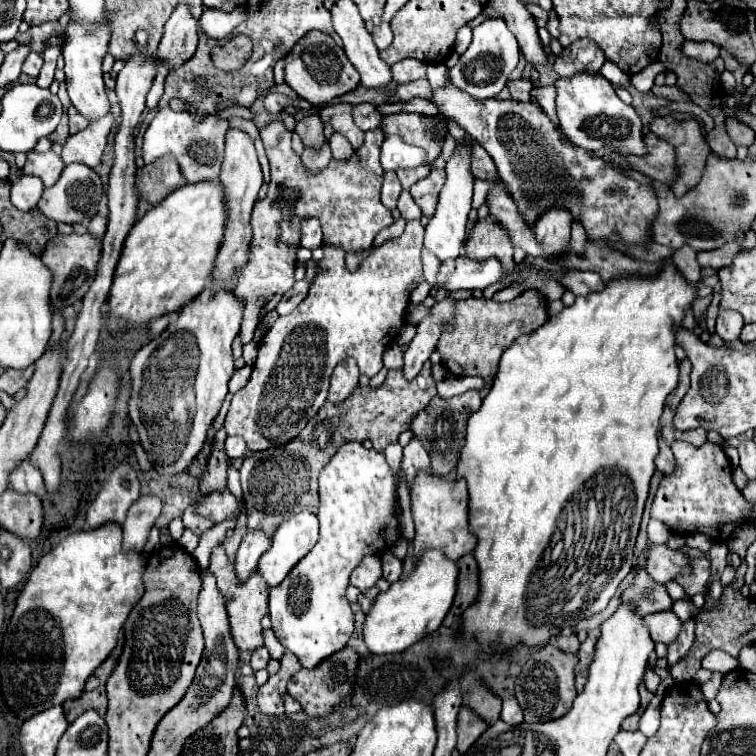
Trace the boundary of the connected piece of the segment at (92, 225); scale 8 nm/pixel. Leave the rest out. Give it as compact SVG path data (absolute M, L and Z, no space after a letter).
M97 214L97 216L91 218L91 222L89 222L89 232L101 238L101 236L105 234L105 226L107 226L107 218L103 218L103 216Z

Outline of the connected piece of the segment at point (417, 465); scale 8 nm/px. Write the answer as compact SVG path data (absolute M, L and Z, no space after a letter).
M413 438L413 440L403 448L403 464L401 464L401 468L403 468L405 474L407 474L409 486L411 486L413 478L415 478L415 474L417 474L419 470L431 468L429 454L427 454L427 450L421 446L419 438Z

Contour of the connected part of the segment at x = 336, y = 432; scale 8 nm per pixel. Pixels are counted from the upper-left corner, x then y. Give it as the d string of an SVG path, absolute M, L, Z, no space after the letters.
M425 362L421 372L413 380L403 378L403 370L389 370L385 382L379 388L373 390L369 386L357 386L347 400L337 402L337 404L325 402L319 408L319 414L315 418L311 418L311 422L307 422L307 426L299 432L299 436L293 438L291 442L287 442L285 446L269 448L265 452L253 452L249 458L243 460L243 466L241 466L241 486L243 486L245 514L247 514L249 530L263 530L271 536L273 530L281 522L285 522L291 514L301 512L301 510L309 510L315 514L317 506L319 506L317 476L323 470L323 466L333 458L333 454L339 450L339 446L343 446L345 442L371 440L373 448L377 452L383 452L389 444L397 442L399 434L409 428L411 418L415 418L415 414L419 410L427 408L427 404L435 398L435 394L437 394L437 390L435 390L435 380L431 376L431 362Z

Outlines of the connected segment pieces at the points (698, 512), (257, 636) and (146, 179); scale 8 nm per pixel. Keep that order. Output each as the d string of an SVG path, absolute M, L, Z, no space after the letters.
M675 442L675 472L663 476L651 506L651 518L667 524L675 534L701 532L715 542L725 542L735 528L753 522L749 516L749 504L731 480L729 458L719 444L703 444L695 448L687 442Z
M217 544L213 548L211 560L209 560L209 570L215 574L217 586L219 586L221 594L225 596L229 622L231 622L231 634L233 634L233 640L239 646L239 650L255 650L255 648L263 646L261 620L267 614L267 596L269 596L267 590L269 590L269 586L267 586L267 582L263 582L259 570L253 570L247 580L239 582L239 578L235 574L235 562L229 560L223 544Z
M163 156L153 164L137 168L135 178L139 198L145 198L151 206L159 204L167 194L185 184L185 178L179 172L179 164L173 156Z

